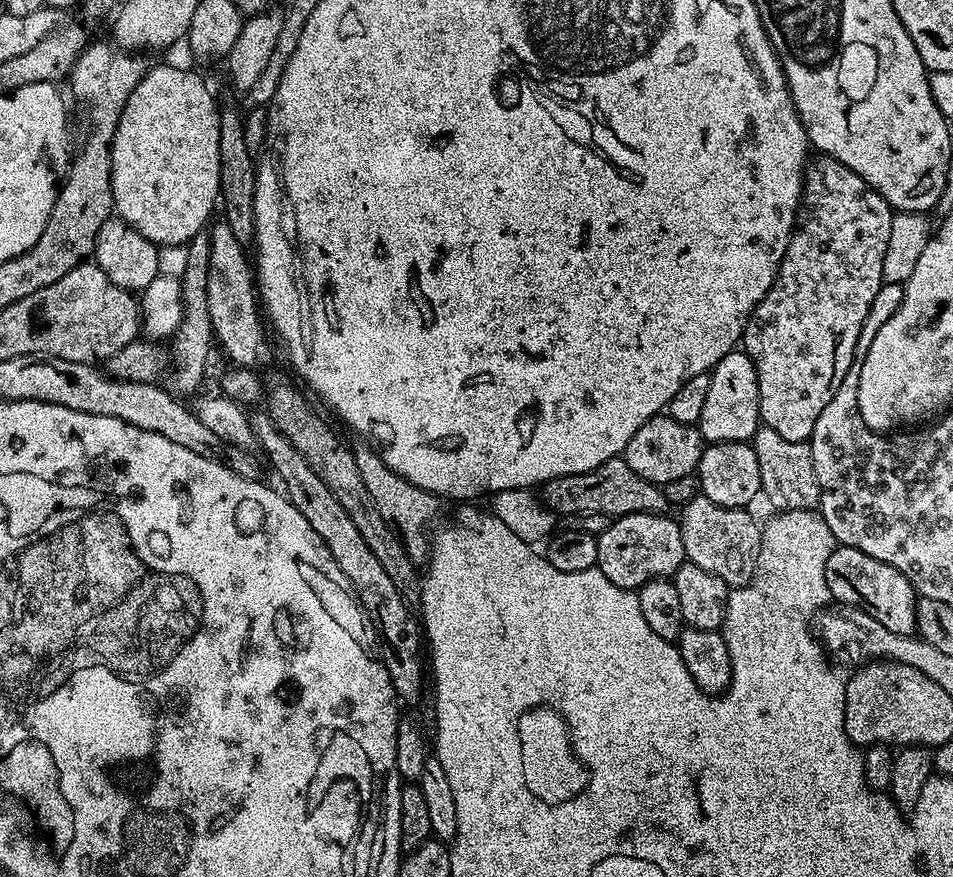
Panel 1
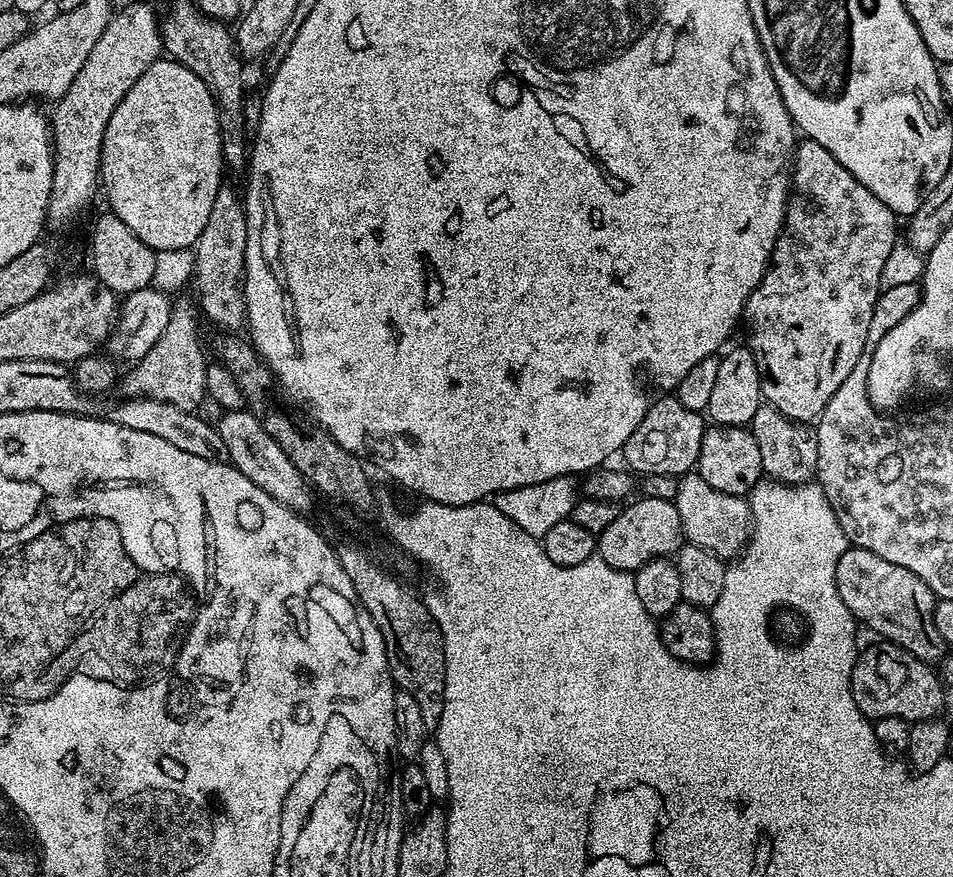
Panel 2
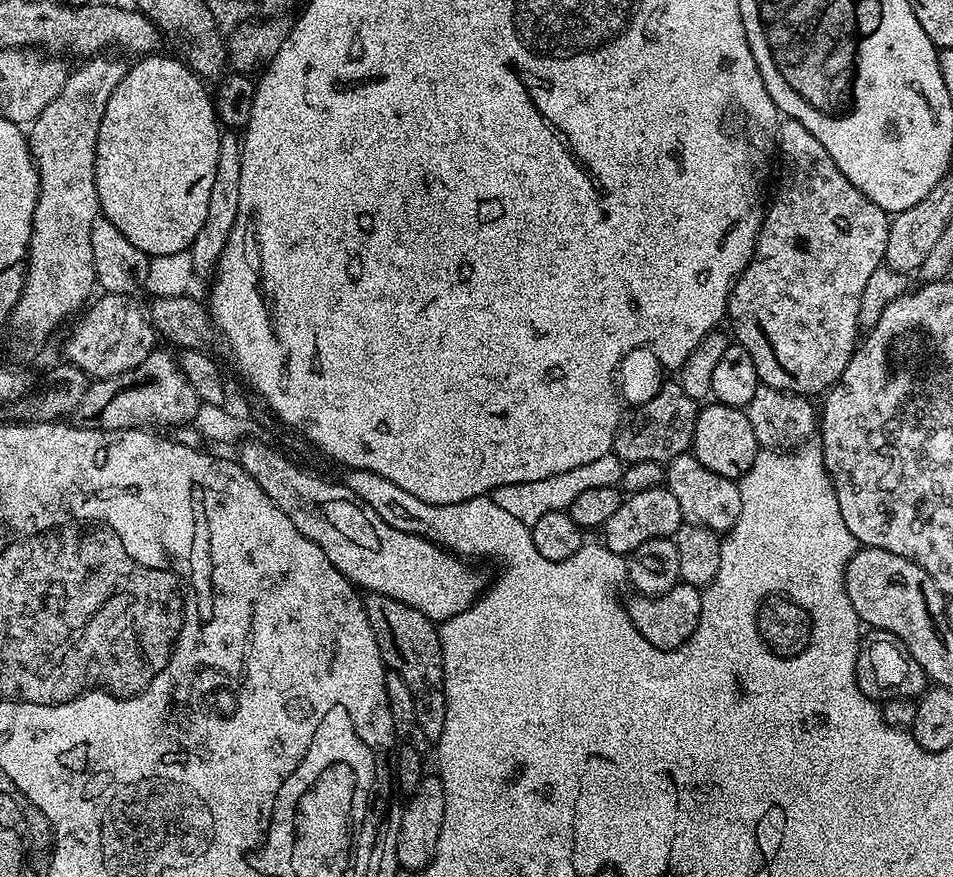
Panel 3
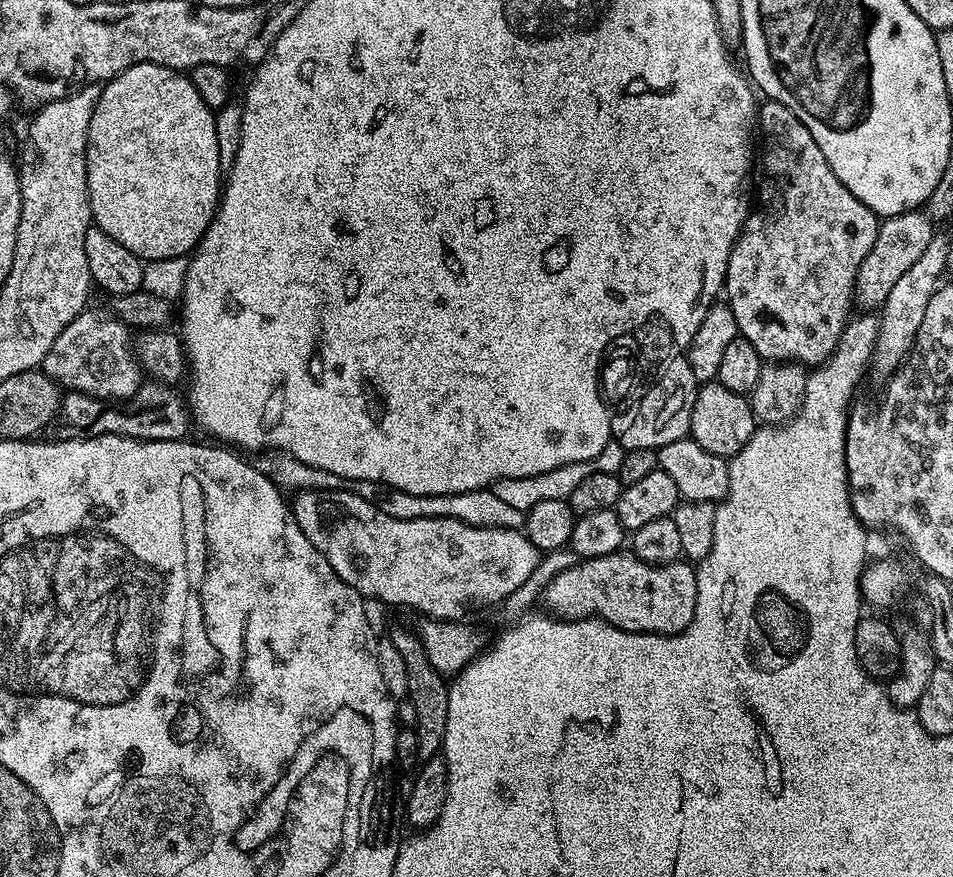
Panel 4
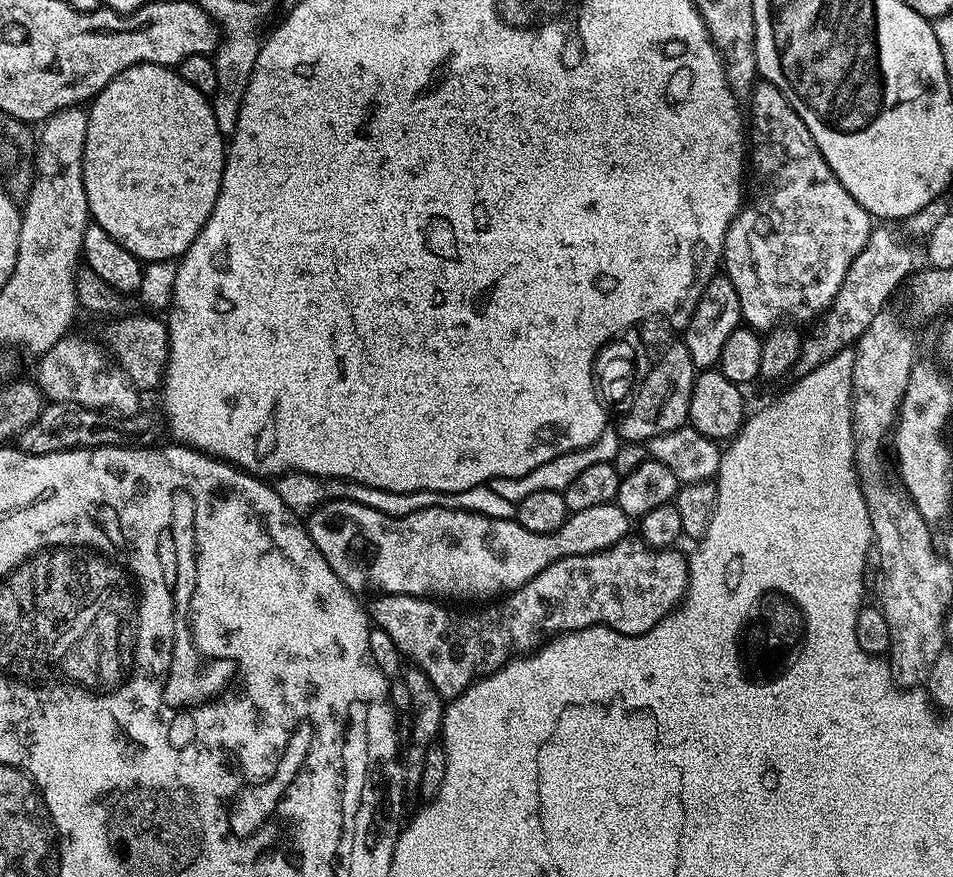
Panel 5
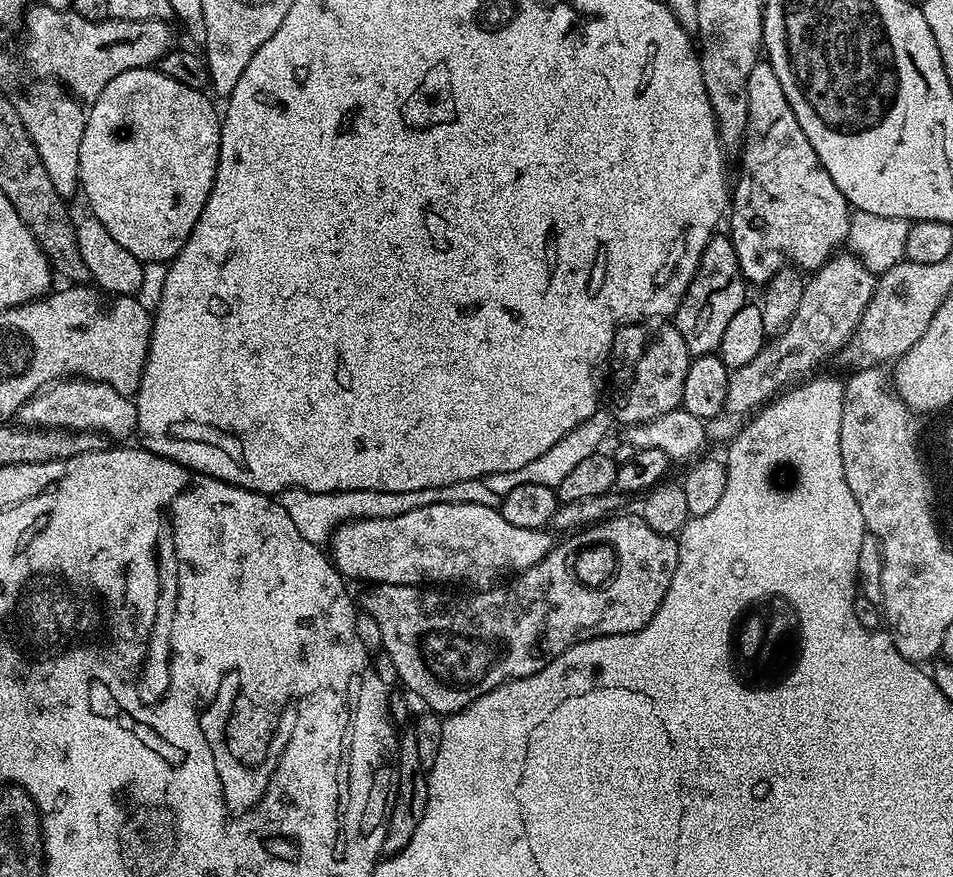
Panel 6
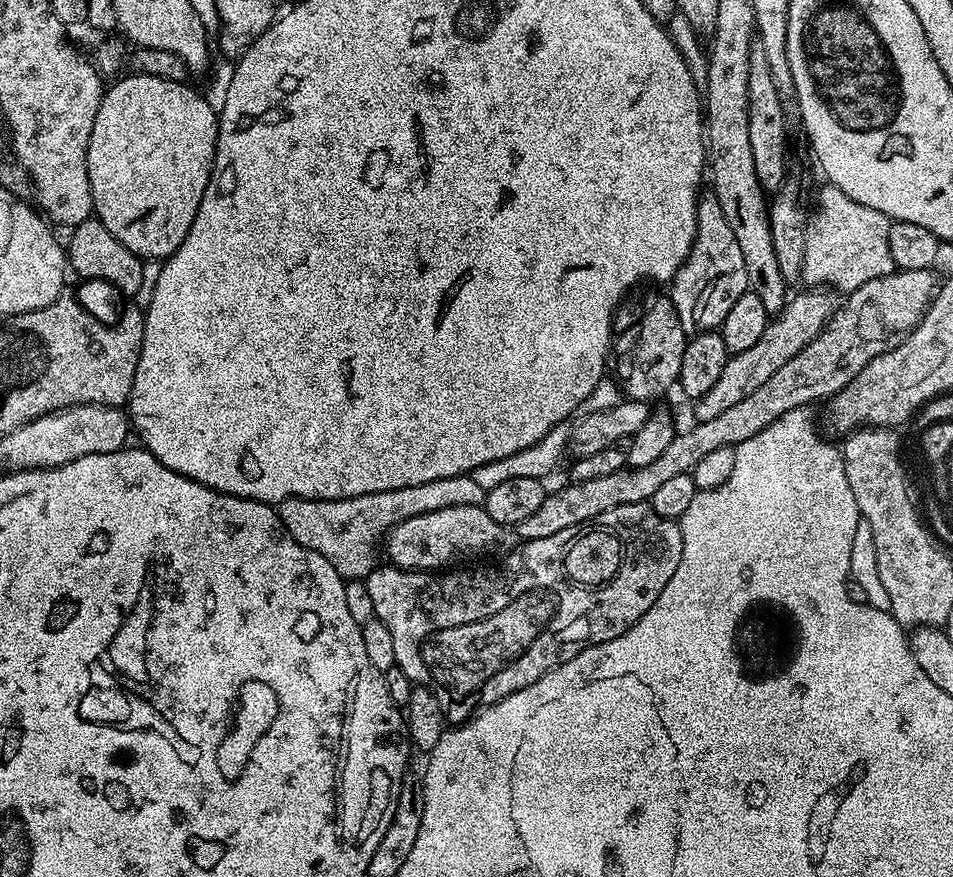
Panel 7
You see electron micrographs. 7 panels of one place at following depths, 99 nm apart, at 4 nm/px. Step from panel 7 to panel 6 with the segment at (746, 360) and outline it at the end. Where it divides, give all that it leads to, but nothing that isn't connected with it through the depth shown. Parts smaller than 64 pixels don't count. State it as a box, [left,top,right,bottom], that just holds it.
[724,254,876,416]

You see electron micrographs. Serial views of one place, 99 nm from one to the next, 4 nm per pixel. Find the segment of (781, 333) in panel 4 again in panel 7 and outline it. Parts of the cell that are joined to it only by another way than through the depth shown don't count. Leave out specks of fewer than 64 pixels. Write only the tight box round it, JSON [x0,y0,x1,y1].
[748,43,788,190]

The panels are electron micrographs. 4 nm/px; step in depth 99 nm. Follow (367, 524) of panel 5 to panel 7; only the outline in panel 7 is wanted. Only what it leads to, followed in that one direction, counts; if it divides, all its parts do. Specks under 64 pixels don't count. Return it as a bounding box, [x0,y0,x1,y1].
[386,506,505,572]

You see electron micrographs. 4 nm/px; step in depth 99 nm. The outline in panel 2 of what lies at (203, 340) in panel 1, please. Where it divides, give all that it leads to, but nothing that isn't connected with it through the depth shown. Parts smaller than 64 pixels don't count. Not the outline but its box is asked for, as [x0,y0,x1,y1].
[119,299,208,412]

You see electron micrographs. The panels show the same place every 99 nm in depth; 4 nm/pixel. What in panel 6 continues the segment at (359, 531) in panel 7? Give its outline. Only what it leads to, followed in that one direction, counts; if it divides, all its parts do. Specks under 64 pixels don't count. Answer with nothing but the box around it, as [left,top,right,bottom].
[278,486,480,546]

